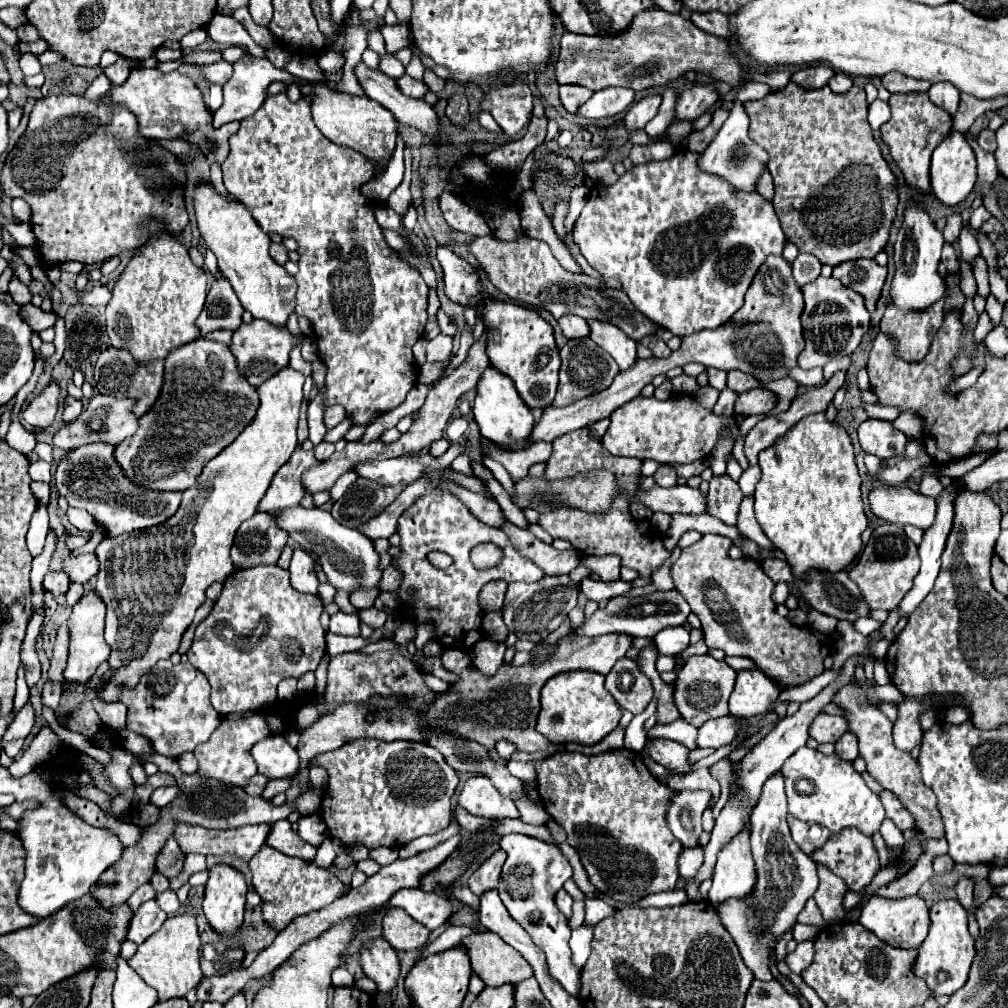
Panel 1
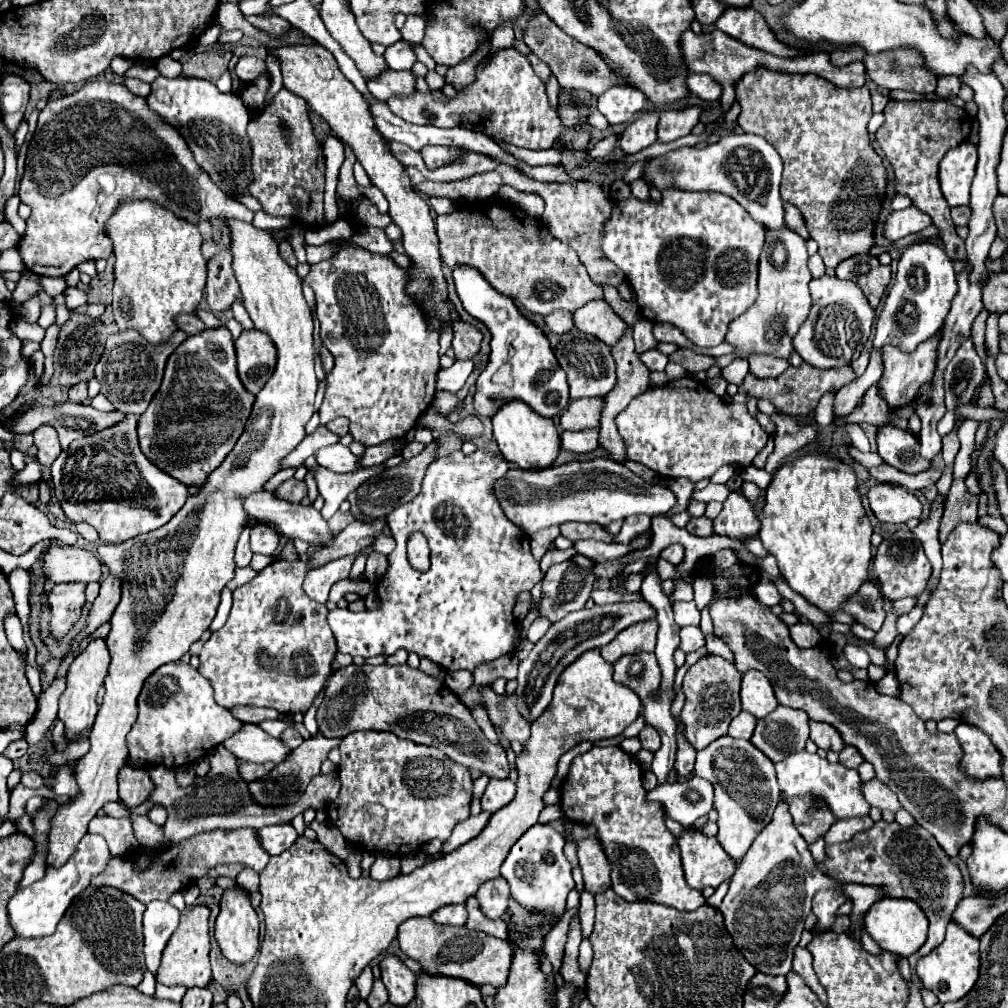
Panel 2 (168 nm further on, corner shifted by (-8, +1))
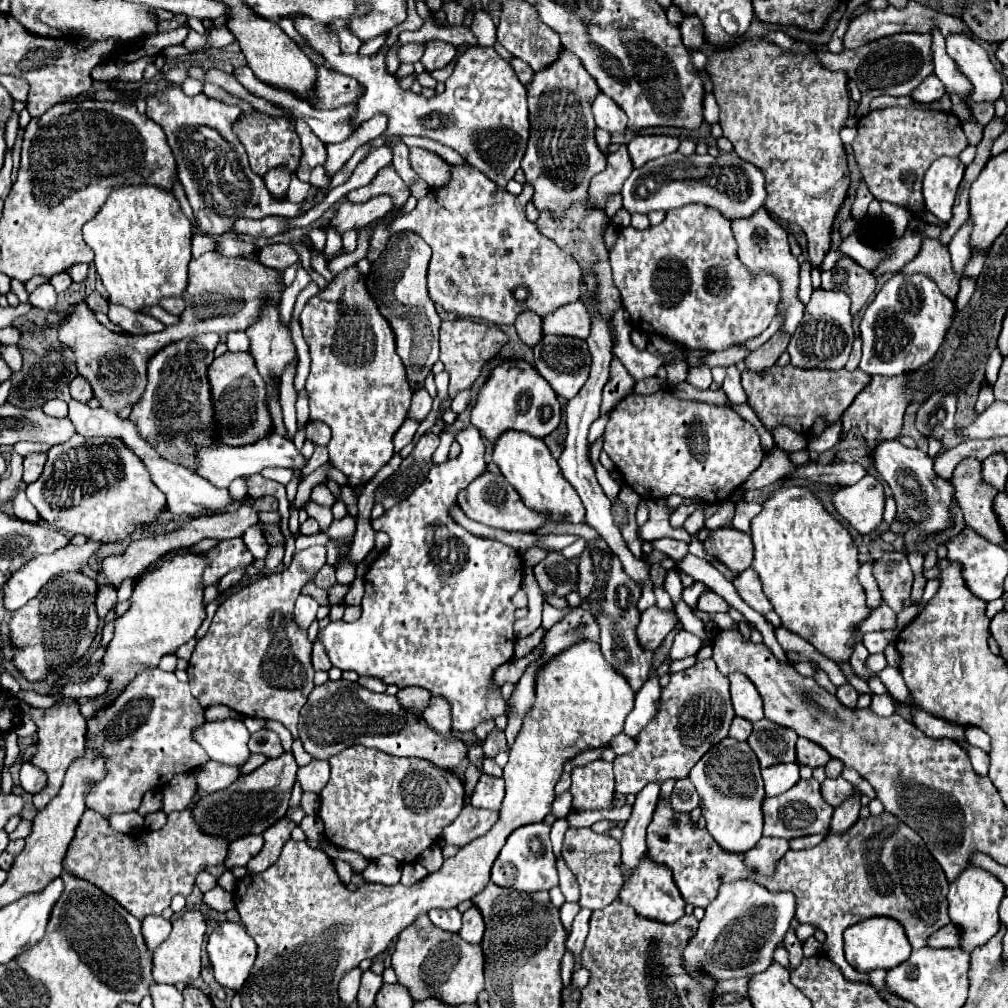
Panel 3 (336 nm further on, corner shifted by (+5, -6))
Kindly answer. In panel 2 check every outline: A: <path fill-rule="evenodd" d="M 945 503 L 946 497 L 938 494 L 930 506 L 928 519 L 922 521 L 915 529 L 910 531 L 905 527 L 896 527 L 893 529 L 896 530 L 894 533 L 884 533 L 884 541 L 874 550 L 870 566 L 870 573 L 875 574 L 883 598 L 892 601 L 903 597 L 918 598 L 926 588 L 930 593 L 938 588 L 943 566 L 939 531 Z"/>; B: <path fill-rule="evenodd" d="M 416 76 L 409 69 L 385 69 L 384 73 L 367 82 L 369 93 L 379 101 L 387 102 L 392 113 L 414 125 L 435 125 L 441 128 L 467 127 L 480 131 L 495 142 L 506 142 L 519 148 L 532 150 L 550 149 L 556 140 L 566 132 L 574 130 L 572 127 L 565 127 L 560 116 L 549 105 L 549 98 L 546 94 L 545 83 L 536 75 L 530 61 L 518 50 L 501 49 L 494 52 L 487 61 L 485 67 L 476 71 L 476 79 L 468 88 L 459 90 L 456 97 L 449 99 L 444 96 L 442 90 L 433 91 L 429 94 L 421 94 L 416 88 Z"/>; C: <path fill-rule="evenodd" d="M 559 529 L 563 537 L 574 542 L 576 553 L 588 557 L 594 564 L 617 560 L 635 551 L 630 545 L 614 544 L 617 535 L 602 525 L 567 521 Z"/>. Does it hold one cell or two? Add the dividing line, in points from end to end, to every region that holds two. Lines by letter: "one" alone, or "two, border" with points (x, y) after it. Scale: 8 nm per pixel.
A: two, border (913, 530), (913, 534), (921, 543), (925, 556), (932, 568), (926, 583), (927, 587)
B: two, border (417, 90), (407, 96), (391, 96), (387, 102)
C: two, border (574, 542), (581, 539), (595, 539), (613, 544)

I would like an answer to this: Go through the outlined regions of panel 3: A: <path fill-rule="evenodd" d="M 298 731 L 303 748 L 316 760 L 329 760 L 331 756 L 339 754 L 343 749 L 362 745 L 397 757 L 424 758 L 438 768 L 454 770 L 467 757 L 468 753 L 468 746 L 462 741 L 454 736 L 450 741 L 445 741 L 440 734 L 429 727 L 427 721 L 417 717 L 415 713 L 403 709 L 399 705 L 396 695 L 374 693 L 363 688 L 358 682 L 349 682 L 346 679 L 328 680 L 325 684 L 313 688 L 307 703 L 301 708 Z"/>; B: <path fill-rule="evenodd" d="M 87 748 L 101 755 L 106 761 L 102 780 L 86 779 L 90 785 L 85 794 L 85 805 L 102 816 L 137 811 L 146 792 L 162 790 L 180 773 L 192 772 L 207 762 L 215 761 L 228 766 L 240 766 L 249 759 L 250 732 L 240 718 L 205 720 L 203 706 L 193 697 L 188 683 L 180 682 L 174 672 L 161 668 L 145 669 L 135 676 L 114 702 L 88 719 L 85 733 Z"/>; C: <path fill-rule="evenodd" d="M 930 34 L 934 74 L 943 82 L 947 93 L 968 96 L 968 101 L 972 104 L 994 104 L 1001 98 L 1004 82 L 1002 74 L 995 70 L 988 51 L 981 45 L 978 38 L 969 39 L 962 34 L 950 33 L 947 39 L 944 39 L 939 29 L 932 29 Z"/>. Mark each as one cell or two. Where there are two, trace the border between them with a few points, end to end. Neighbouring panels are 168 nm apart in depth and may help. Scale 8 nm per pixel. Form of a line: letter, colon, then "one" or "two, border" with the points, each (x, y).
A: one
B: two, border (206, 721), (199, 725), (192, 734), (210, 760)
C: two, border (946, 39), (946, 53), (970, 83), (971, 88), (968, 96)

